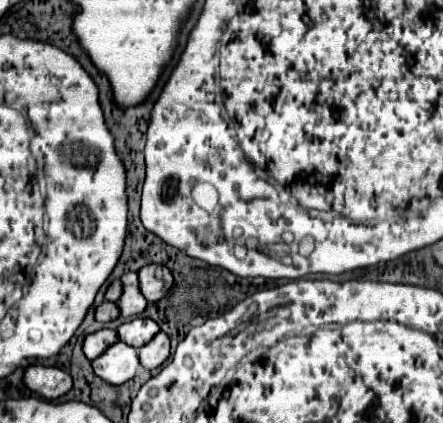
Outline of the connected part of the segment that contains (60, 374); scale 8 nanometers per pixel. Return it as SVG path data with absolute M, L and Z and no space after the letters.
M27 365L23 371L23 383L43 399L57 399L65 395L73 385L67 371L45 365Z

